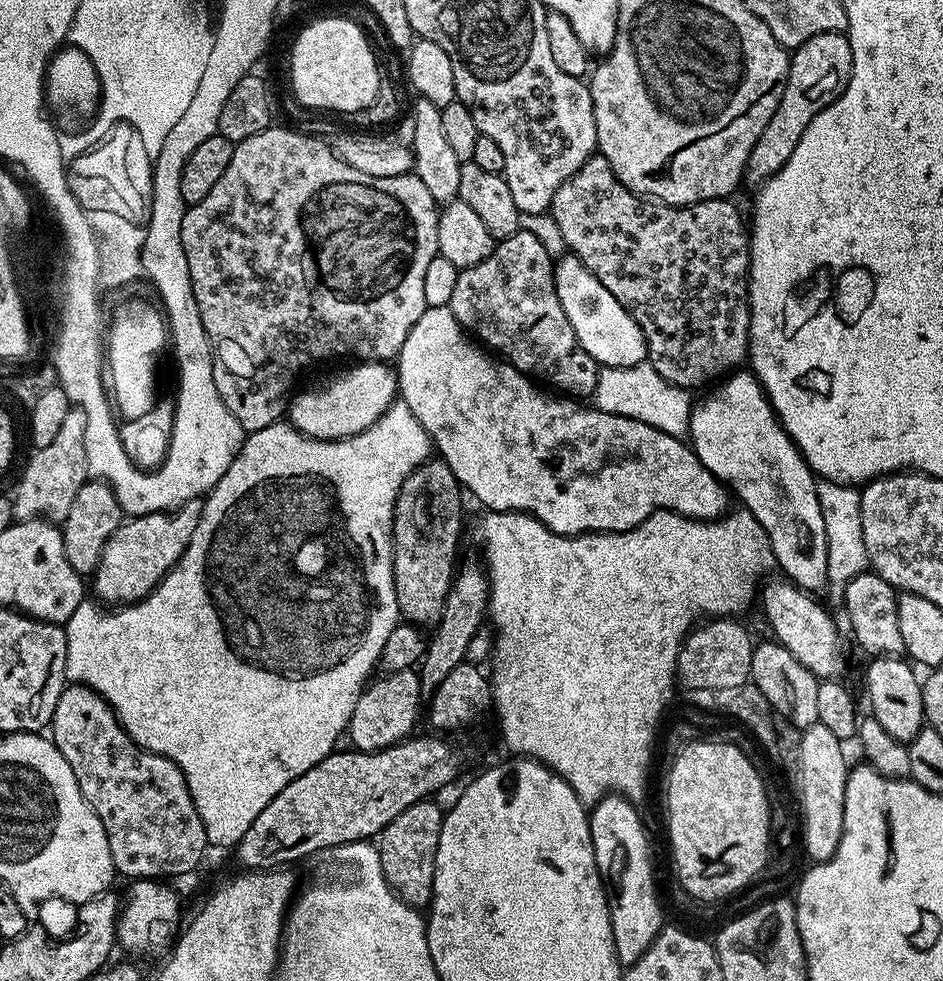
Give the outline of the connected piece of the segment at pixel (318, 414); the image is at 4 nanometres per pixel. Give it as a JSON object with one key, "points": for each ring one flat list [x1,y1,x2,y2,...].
{"points":[[356,362,345,372,329,378,325,384,316,384,305,392,297,391,293,395,286,413,293,428,297,428,304,436,312,436,315,440,345,440,347,436,357,436,378,420,398,396,398,376,384,362]]}

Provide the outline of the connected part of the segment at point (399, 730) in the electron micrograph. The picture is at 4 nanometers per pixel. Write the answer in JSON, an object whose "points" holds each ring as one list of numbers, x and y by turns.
{"points":[[413,669,390,672,381,677,381,680,373,679,361,691,346,729,347,739,352,739,351,747,362,752,377,752,409,739,414,732,416,715,422,712,420,677]]}

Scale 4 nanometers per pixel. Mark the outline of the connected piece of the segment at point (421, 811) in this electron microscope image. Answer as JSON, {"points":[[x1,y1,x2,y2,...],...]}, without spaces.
{"points":[[432,798,420,800,414,806,402,810,402,814,398,814,394,822,386,825,378,837,385,882,401,900,405,900,411,908,417,910,427,909,432,902,434,890,436,851,445,814,445,809,439,808,434,801]]}

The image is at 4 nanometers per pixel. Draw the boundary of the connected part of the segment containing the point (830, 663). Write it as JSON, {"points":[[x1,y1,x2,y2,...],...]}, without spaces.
{"points":[[779,578,763,585,764,616,772,627,771,635,777,644,786,646,802,666,813,672,817,678,840,678,844,672,844,648,840,645,840,632,828,612,816,601,815,595,796,587,791,580]]}

